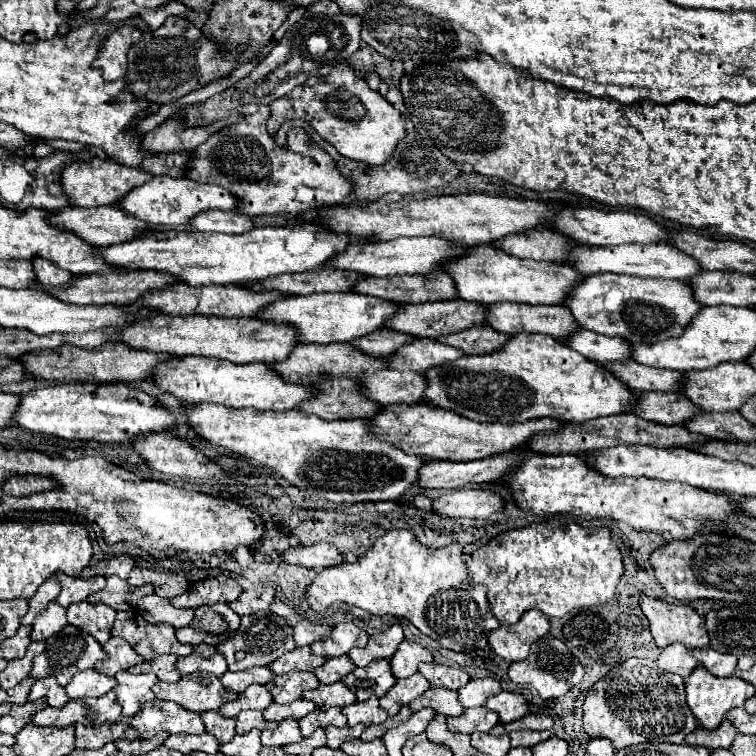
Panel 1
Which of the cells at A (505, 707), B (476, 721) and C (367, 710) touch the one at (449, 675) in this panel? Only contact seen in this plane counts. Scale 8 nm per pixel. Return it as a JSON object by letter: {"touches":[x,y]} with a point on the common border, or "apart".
{"A":"apart","B":"apart","C":"apart"}

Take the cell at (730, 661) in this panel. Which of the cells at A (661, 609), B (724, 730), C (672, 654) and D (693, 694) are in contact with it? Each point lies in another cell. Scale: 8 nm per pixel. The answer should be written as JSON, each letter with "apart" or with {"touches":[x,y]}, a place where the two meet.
{"A":{"touches":[699,647]},"B":"apart","C":{"touches":[693,656]},"D":{"touches":[714,674]}}

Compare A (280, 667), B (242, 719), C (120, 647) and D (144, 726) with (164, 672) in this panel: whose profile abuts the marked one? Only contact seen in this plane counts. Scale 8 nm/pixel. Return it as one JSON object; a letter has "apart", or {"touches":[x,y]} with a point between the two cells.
{"A":"apart","B":"apart","C":{"touches":[136,665]},"D":"apart"}

